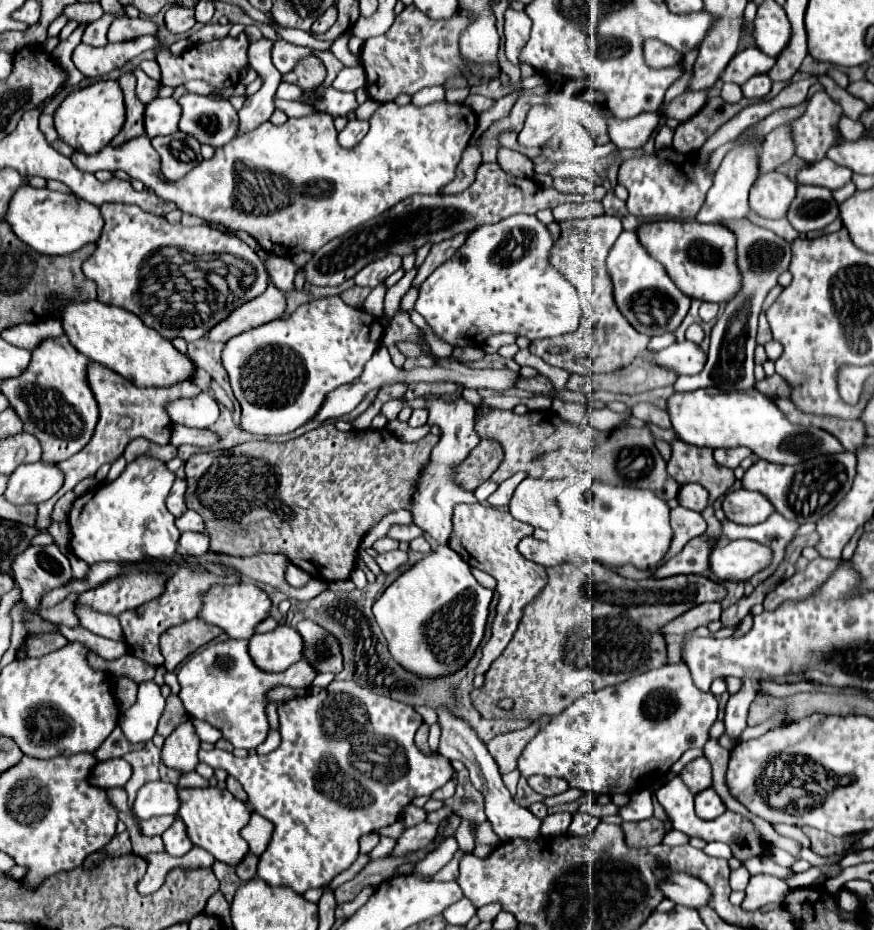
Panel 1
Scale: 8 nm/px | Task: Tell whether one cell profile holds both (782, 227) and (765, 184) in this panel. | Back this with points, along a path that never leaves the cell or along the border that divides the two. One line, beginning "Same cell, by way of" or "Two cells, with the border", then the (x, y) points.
Two cells, with the border (749, 209), (755, 210), (760, 216), (772, 220), (786, 217)

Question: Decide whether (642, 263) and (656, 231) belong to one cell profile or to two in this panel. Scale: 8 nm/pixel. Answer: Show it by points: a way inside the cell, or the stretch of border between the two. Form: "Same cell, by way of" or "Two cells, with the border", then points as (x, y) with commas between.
Two cells, with the border (635, 232), (646, 252), (653, 259), (662, 263), (664, 270), (674, 281), (674, 284), (691, 299)

